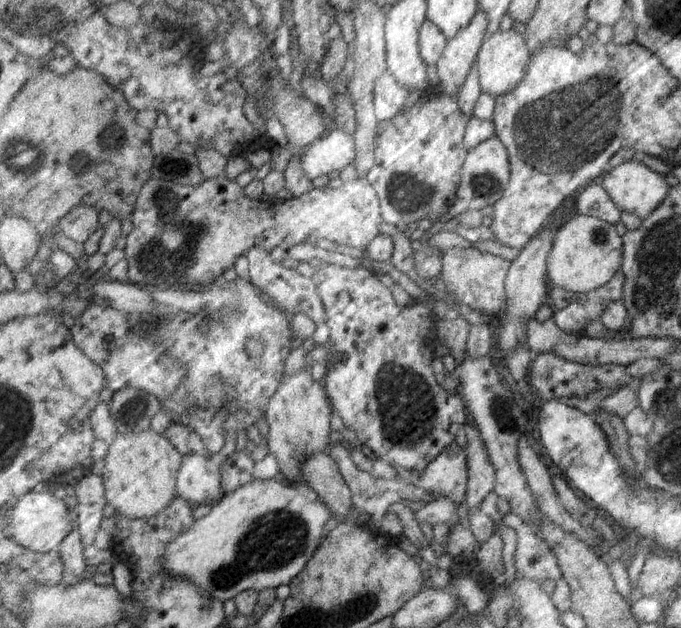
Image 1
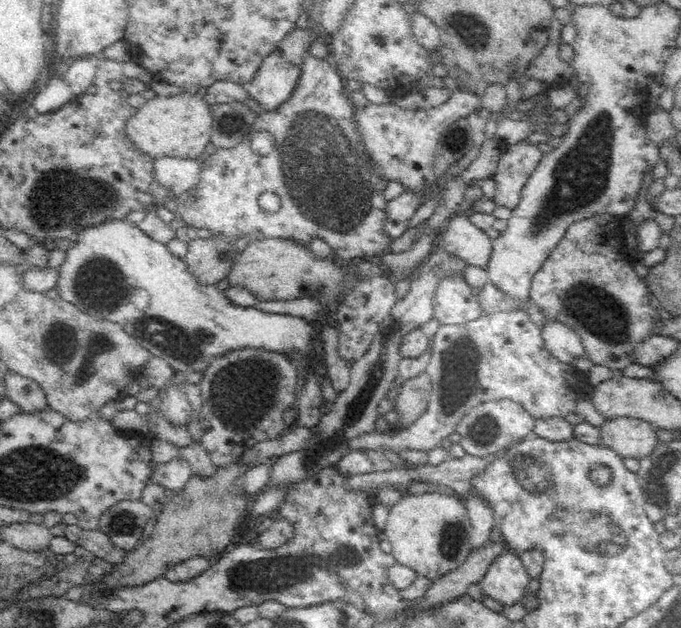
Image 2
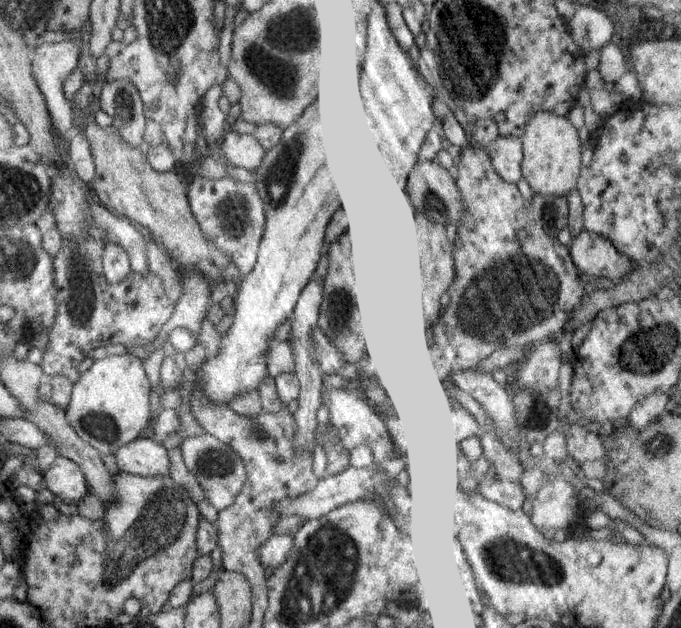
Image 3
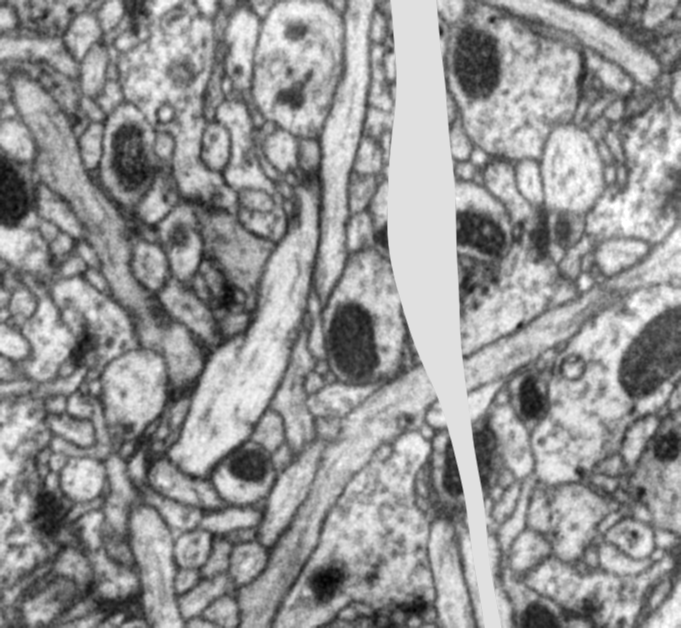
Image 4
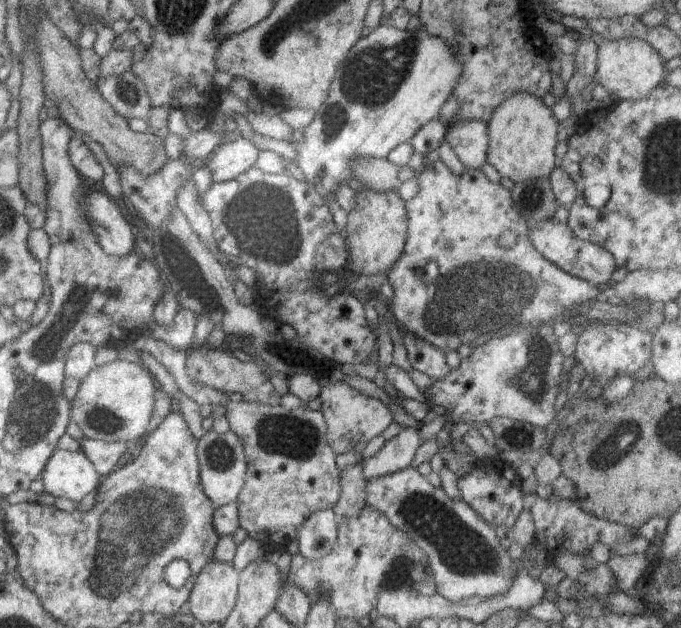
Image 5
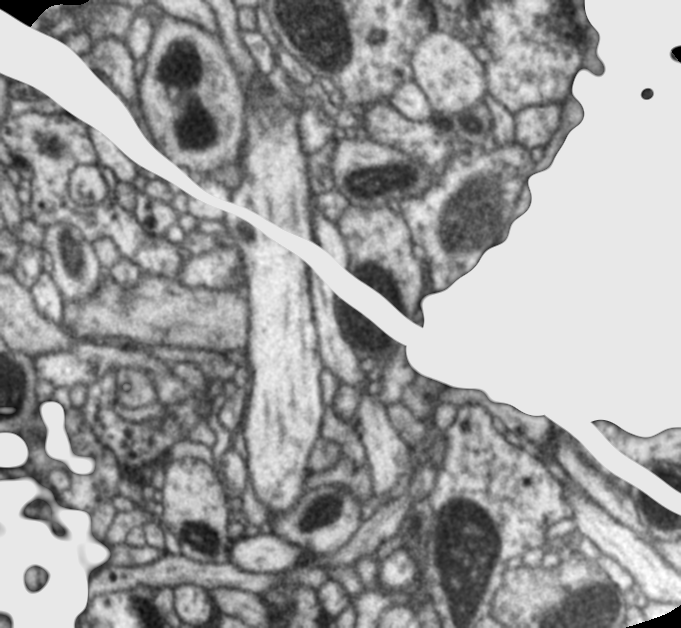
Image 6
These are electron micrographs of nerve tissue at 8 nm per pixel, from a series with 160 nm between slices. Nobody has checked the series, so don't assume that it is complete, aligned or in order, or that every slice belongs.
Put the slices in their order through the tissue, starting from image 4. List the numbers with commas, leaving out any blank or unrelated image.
4, 6, 3, 2, 5, 1

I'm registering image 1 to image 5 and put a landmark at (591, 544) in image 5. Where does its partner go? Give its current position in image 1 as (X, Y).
(121, 54)

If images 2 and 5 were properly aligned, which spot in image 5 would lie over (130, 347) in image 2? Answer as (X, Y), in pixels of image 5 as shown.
(310, 103)

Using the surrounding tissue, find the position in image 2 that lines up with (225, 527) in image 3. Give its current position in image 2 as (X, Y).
(552, 412)

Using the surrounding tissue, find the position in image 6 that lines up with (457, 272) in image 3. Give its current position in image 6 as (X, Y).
(406, 223)

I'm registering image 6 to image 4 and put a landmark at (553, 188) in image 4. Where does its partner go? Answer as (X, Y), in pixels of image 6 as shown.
(448, 101)

